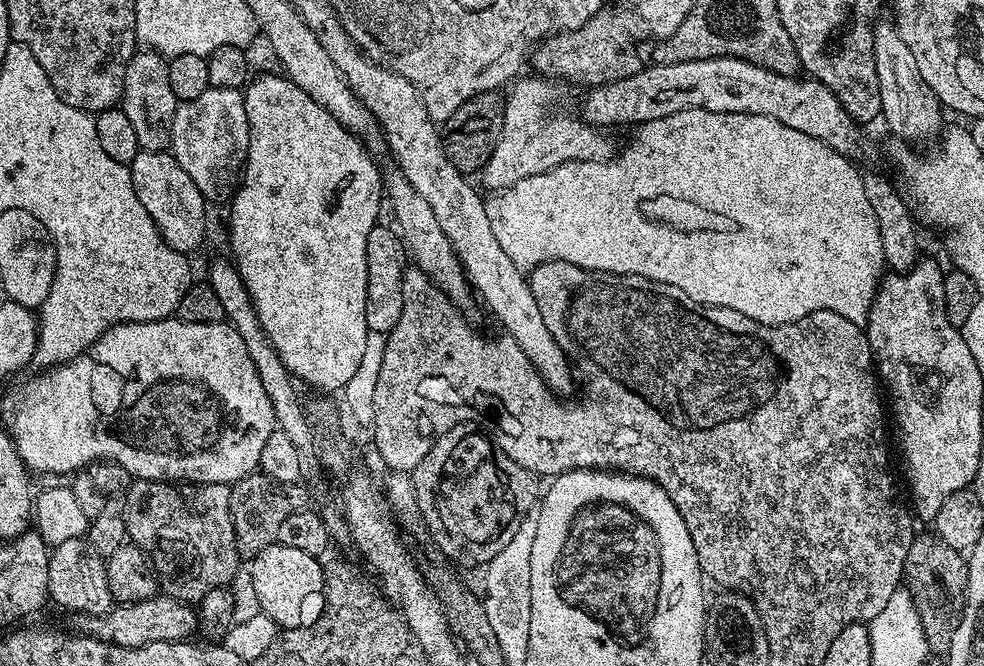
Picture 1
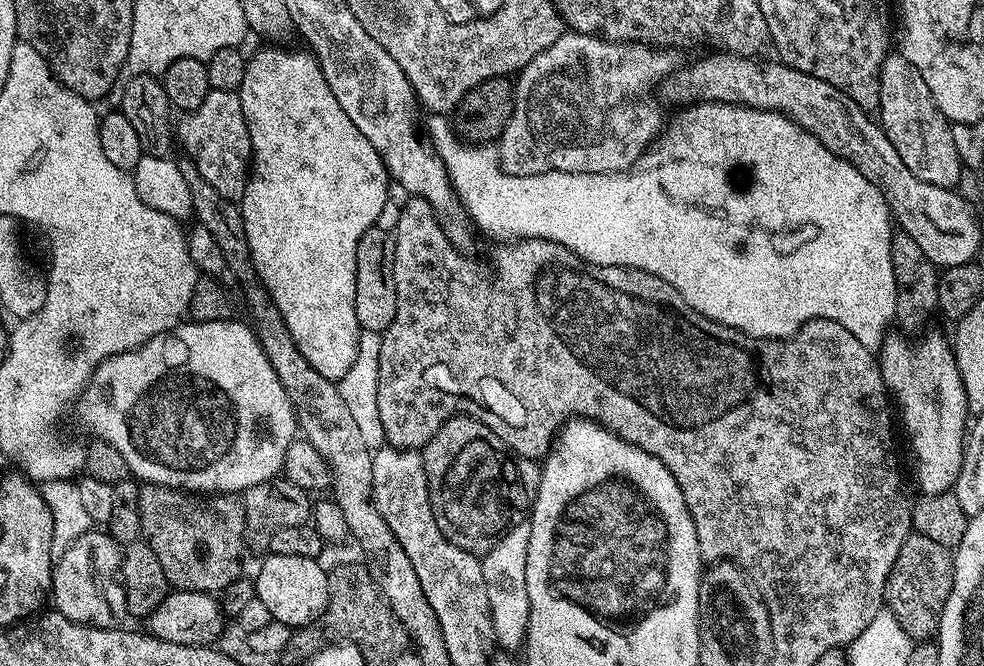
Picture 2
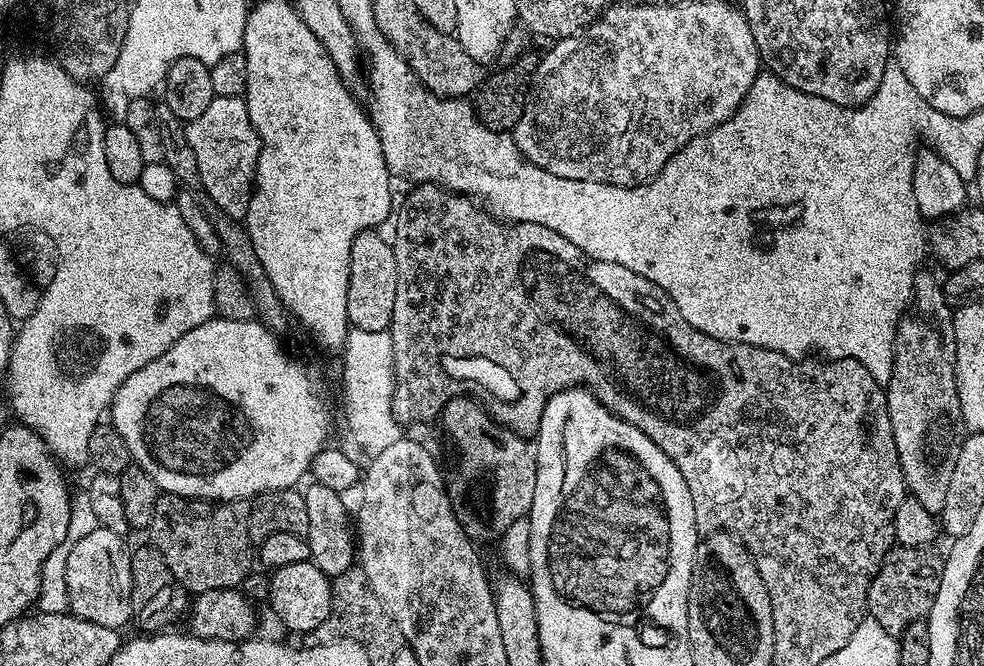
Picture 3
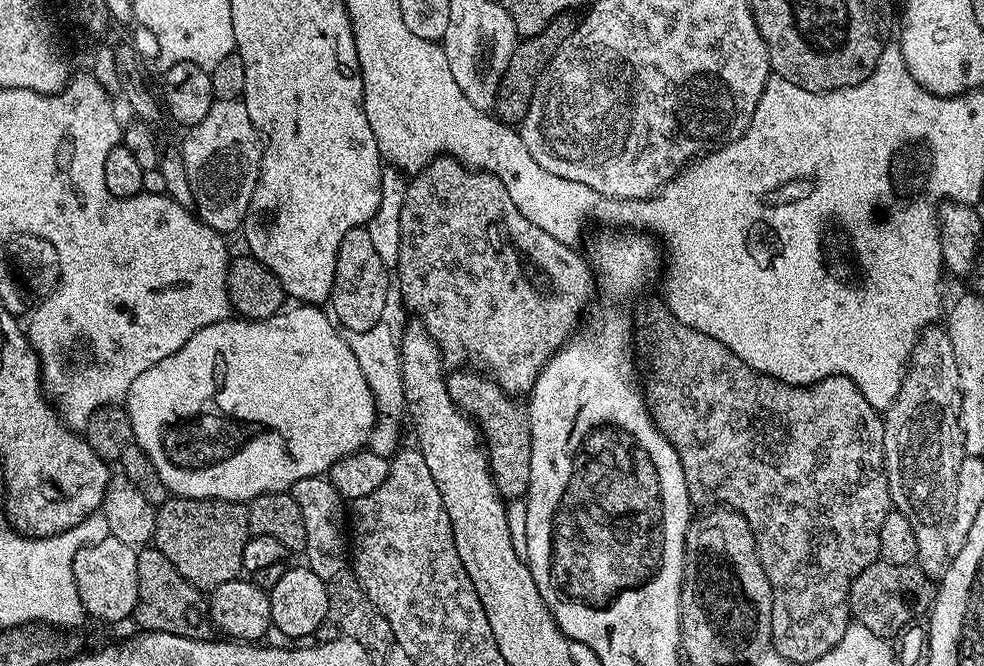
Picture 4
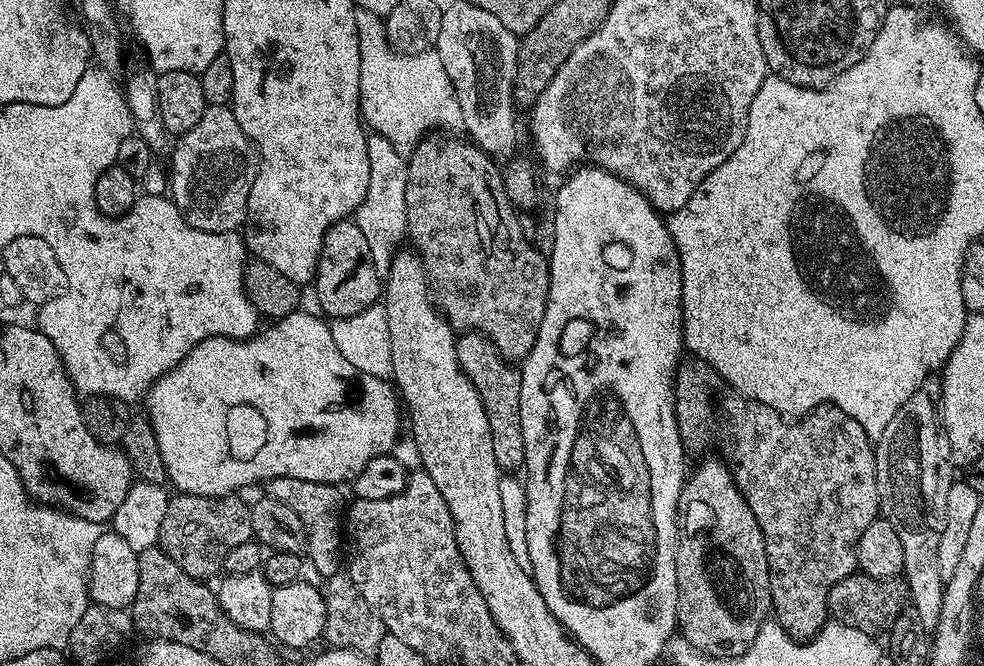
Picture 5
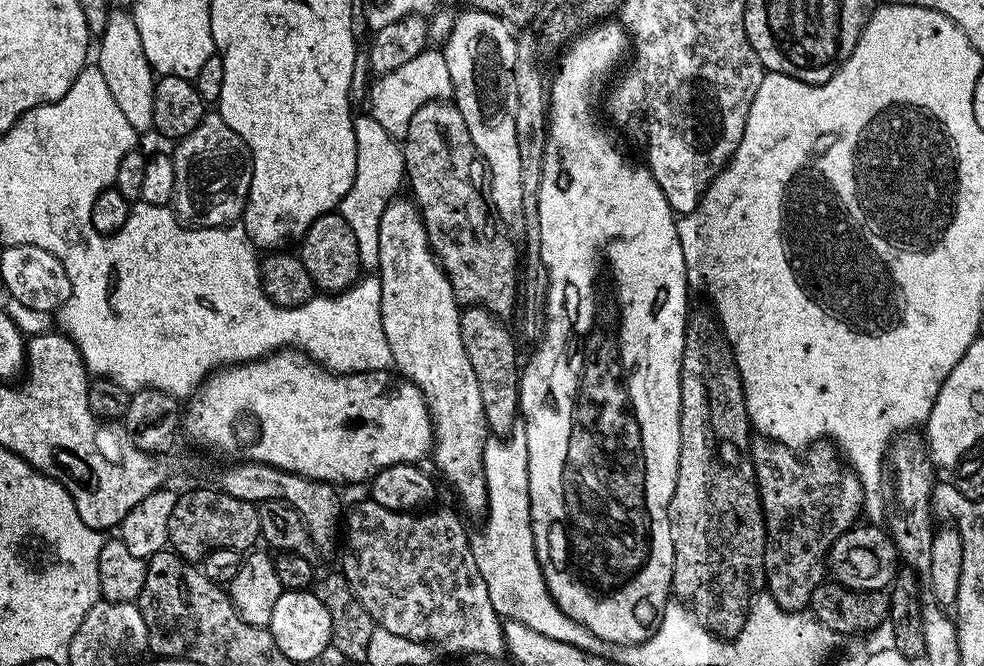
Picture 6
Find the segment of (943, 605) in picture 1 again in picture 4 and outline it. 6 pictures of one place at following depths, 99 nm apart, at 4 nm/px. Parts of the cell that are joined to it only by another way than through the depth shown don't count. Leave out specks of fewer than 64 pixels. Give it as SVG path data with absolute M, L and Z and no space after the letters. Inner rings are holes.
M877 559L875 564L866 566L866 570L854 578L848 591L848 610L853 621L878 634L878 638L891 641L920 615L923 617L931 609L933 599L933 581L915 563L891 564Z

